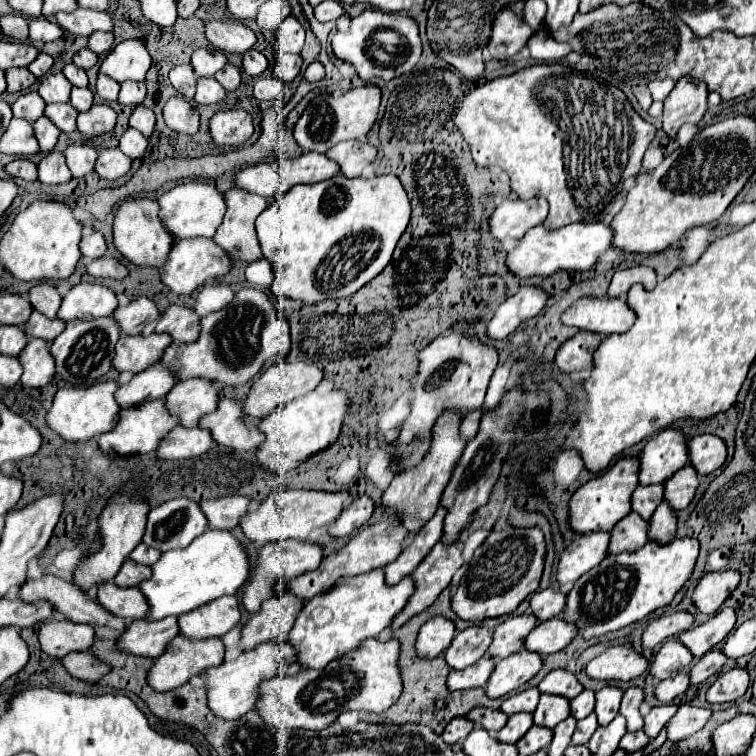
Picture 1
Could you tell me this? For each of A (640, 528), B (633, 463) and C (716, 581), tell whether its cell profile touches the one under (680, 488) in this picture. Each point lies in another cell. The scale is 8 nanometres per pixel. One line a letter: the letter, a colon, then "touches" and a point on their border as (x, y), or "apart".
A: apart
B: apart
C: apart

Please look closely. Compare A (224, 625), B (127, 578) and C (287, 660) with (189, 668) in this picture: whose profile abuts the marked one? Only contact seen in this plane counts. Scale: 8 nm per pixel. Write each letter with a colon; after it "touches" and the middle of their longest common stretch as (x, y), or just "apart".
A: touches (200, 638)
B: apart
C: touches (212, 667)

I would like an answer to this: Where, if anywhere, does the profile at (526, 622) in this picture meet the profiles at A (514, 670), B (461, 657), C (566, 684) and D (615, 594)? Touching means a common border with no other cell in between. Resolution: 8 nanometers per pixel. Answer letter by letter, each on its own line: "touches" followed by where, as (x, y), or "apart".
A: touches (510, 654)
B: touches (491, 641)
C: apart
D: apart

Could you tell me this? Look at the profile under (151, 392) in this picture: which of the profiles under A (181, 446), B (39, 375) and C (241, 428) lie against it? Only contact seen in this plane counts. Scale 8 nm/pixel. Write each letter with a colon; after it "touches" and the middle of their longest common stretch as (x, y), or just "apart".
A: apart
B: apart
C: apart

